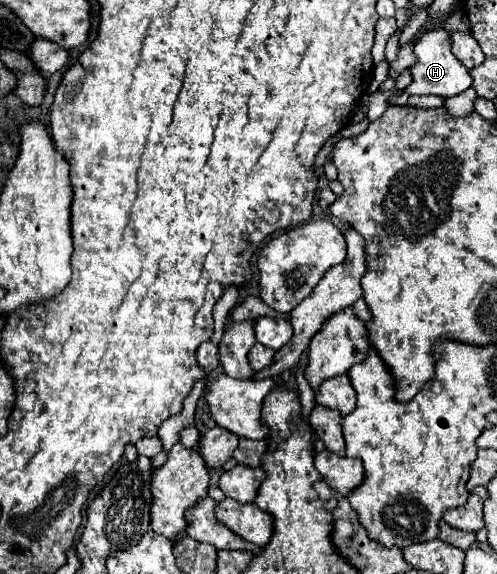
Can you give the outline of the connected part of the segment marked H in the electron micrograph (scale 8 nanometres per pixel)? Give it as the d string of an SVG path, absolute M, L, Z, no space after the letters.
M440 28L440 30L432 30L426 32L424 38L420 38L414 46L414 54L416 54L416 62L410 68L412 70L412 84L406 88L408 94L436 94L436 96L454 96L460 94L462 90L466 90L472 84L472 76L470 72L452 56L452 40L450 40L450 32Z

